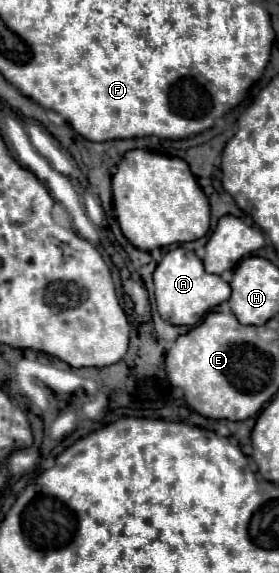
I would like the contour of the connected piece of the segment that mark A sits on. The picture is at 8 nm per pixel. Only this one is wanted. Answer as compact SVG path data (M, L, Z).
M183 247L171 249L163 261L157 265L153 273L155 281L155 301L157 301L157 311L163 321L171 325L187 325L193 327L203 321L203 317L217 305L229 299L231 287L225 283L219 275L211 275L203 269L203 261L193 253Z

